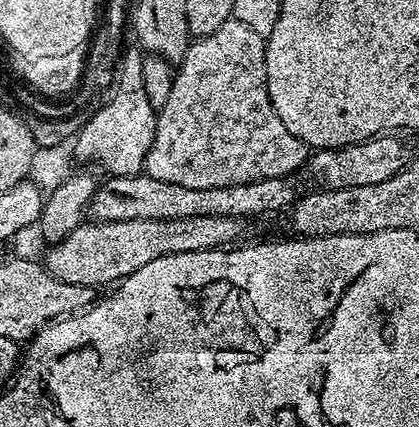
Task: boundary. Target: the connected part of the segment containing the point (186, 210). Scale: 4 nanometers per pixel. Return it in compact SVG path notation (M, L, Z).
M145 172L133 175L128 178L116 178L113 176L105 179L106 184L102 184L98 189L95 190L91 197L88 214L90 214L95 223L97 222L120 222L124 220L180 220L184 217L194 216L228 216L229 218L245 218L247 220L253 219L253 214L274 214L277 210L285 211L287 208L293 207L296 201L296 195L294 195L294 186L290 183L290 180L286 178L269 178L268 180L260 180L259 182L249 182L248 184L234 184L232 186L225 186L224 188L184 188L178 184L168 184L167 182L161 182L155 178L150 178Z

